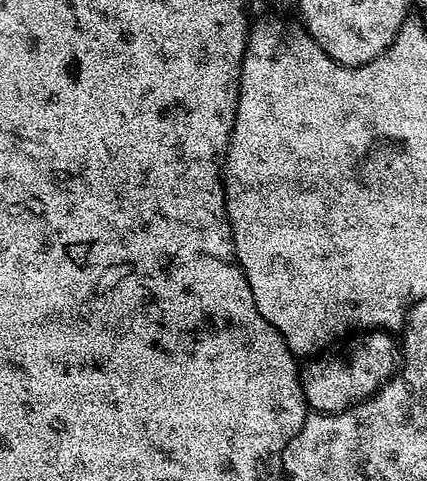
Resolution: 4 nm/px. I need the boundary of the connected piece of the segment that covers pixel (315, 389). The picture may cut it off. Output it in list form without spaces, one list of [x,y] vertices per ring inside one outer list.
[[[370,330],[350,350],[348,358],[334,364],[321,358],[309,361],[301,371],[304,400],[315,412],[344,412],[367,399],[371,399],[399,369],[402,358],[397,341],[384,330]]]

